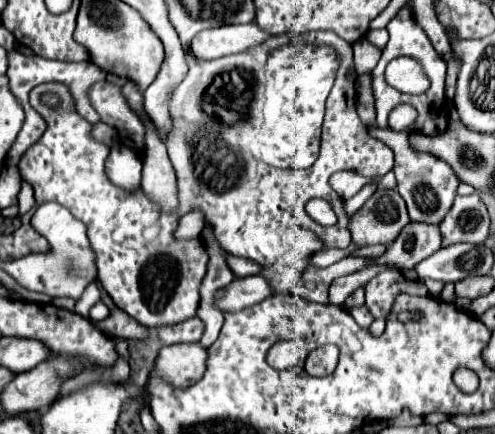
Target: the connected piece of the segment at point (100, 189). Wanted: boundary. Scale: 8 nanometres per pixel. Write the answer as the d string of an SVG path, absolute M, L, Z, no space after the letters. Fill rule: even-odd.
M43 83L31 91L31 107L41 113L47 121L47 129L41 135L41 139L29 147L29 151L23 153L19 161L19 171L21 177L33 187L35 191L35 207L55 201L71 211L71 215L87 225L87 237L91 243L91 249L95 253L95 265L97 265L97 279L101 281L103 289L109 293L113 303L129 313L135 321L141 325L153 329L161 325L175 325L181 323L197 313L201 295L199 295L199 285L205 277L207 271L207 251L205 245L195 239L195 241L177 241L173 237L173 231L177 227L179 217L165 215L161 213L147 197L143 191L137 193L127 193L119 187L115 187L107 175L105 175L105 159L109 155L109 147L103 145L101 141L95 141L89 137L91 125L77 115L73 97L69 89L61 83ZM45 93L53 93L59 97L57 107L49 107L41 101Z

